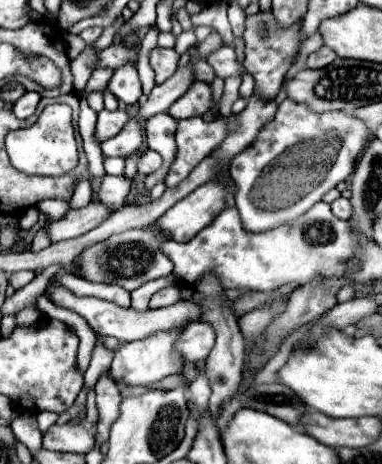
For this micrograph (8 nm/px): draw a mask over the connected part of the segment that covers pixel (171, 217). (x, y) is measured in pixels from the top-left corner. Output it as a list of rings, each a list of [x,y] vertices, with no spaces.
[[[209,181],[197,187],[193,193],[175,203],[165,215],[161,215],[153,225],[145,229],[129,229],[121,235],[113,235],[107,241],[87,247],[77,257],[77,275],[93,283],[113,283],[127,291],[133,291],[151,279],[169,275],[173,271],[173,263],[169,263],[167,255],[161,251],[161,243],[165,243],[165,239],[173,239],[179,243],[193,239],[223,211],[223,199],[225,187],[219,181]]]

